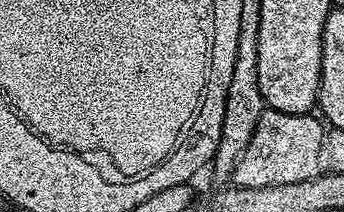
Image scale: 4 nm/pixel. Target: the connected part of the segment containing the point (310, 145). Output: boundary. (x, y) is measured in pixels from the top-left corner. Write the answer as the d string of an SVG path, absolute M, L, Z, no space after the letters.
M265 108L249 146L233 168L231 181L242 188L266 188L317 177L322 170L325 133L325 123L315 113L287 114Z

